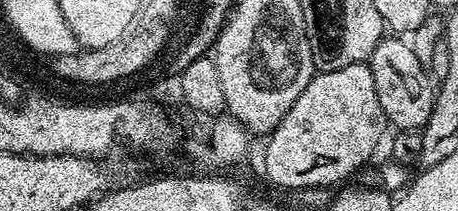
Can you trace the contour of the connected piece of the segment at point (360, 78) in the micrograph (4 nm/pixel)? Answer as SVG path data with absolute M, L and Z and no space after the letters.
M358 62L357 64L349 64L349 68L337 68L333 72L319 72L314 78L309 80L309 84L305 88L305 92L301 92L301 96L297 96L297 100L293 104L293 108L289 108L289 112L285 112L285 116L277 124L277 128L271 131L266 139L267 147L263 150L263 170L267 173L267 178L275 186L280 186L283 190L296 190L302 192L305 190L314 190L316 188L331 188L334 182L343 182L350 176L354 170L359 170L371 157L375 154L375 149L379 146L379 141L383 138L383 133L389 130L389 123L383 114L381 108L381 100L377 100L377 84L373 84L373 72L367 62Z

